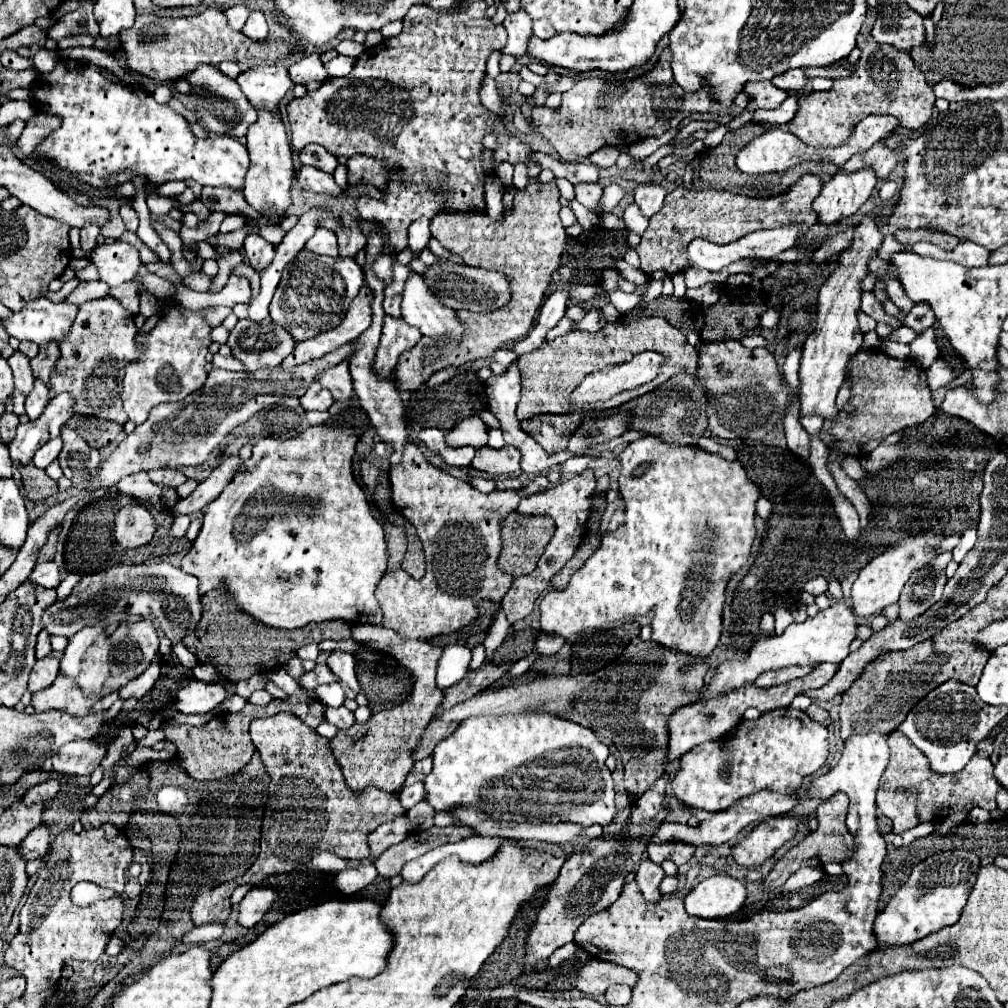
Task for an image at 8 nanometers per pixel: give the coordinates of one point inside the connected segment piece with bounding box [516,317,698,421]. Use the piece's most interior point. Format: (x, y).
(549, 374)

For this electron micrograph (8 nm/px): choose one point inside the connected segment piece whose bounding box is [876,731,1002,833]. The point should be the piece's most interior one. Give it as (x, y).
(933, 797)

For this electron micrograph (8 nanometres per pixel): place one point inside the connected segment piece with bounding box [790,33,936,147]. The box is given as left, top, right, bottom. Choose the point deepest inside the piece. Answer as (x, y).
(884, 82)

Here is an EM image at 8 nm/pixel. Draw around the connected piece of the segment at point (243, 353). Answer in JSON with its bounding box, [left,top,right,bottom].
[226,319,296,371]

